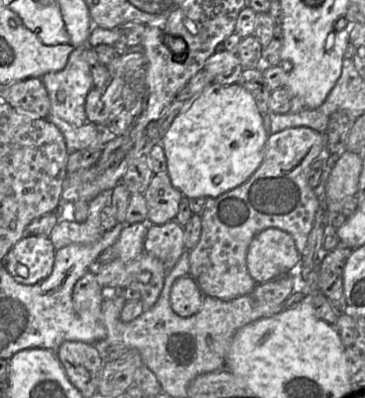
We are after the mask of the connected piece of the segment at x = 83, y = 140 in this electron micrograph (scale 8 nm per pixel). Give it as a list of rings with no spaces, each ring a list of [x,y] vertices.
[[[52,114],[46,118],[63,134],[68,154],[82,149],[104,148],[114,138],[109,135],[107,127],[95,123],[87,121],[82,126],[76,126]]]

